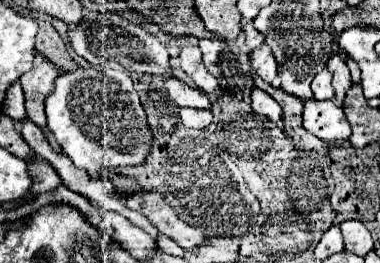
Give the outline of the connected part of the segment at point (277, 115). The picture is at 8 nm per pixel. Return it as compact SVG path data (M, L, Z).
M255 87L253 93L251 93L251 107L253 107L255 113L269 117L273 123L279 123L279 121L281 121L283 109L279 107L279 103L277 103L271 95L267 95L265 91L261 91L261 89L257 89L257 87Z

